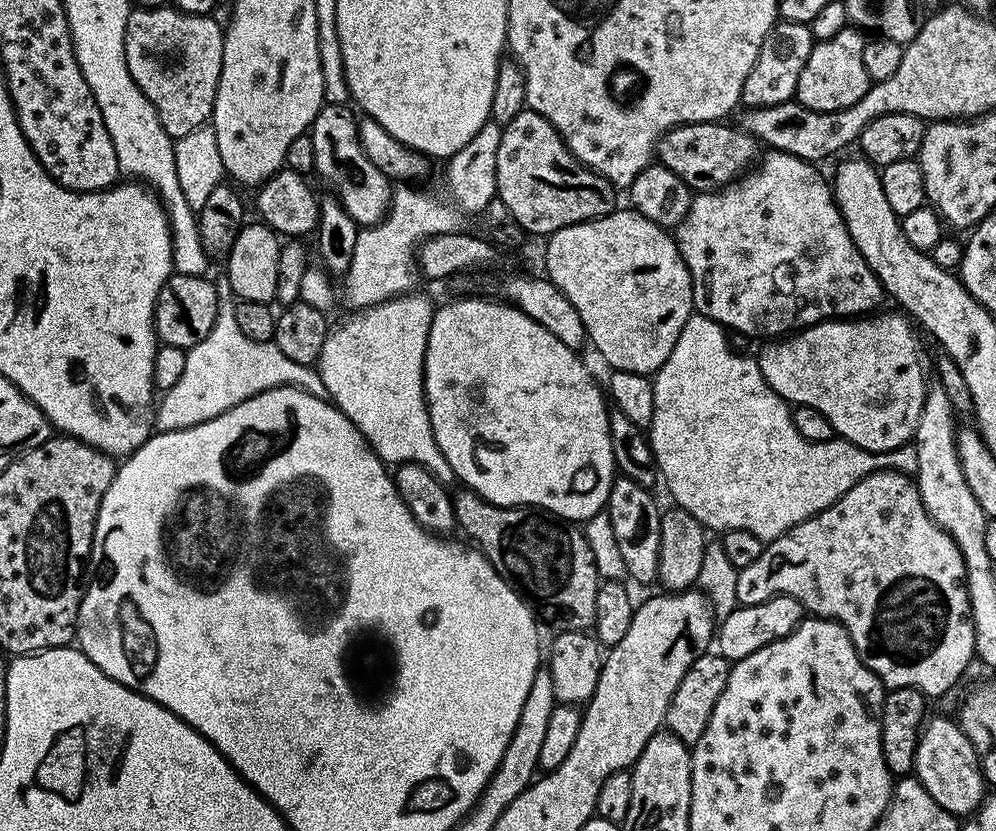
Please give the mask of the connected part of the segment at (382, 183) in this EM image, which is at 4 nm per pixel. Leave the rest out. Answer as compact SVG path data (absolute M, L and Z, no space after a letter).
M325 103L320 113L314 118L310 135L314 142L314 172L318 177L321 176L326 183L329 184L331 191L340 200L342 206L349 212L350 218L356 220L360 226L371 226L379 224L384 219L388 205L390 203L390 183L389 177L382 174L382 170L378 170L378 166L374 166L374 162L370 162L370 158L366 158L366 154L360 145L360 130L358 127L357 117L352 117L352 112L344 104Z

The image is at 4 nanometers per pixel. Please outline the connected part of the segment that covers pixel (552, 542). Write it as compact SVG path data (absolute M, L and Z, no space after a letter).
M467 490L457 491L452 505L459 531L469 536L467 539L541 621L549 620L553 629L569 632L582 632L595 625L594 598L598 598L601 578L579 527L553 512L531 506L498 506Z

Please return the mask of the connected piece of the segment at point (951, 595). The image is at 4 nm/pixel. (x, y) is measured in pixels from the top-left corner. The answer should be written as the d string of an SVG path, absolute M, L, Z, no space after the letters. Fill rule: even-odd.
M871 472L862 478L838 502L834 502L818 515L804 520L788 532L782 533L777 540L769 540L762 550L762 558L754 563L739 569L737 574L737 602L740 606L766 602L775 596L789 596L804 607L805 613L821 620L837 620L848 632L848 637L854 642L854 650L862 658L862 662L874 673L885 689L916 688L923 692L925 697L944 696L964 676L968 663L973 662L976 656L975 628L972 621L970 594L967 586L967 566L955 544L954 538L932 520L923 505L919 494L917 481L906 472Z

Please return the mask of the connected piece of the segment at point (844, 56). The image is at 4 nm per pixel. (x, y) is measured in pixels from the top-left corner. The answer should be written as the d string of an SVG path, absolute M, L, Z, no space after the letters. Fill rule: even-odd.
M852 26L844 27L832 38L817 40L802 70L802 78L798 78L795 99L799 104L819 112L842 110L846 106L854 106L854 102L858 102L858 98L862 98L870 87L866 65L862 62L865 43L865 33Z

